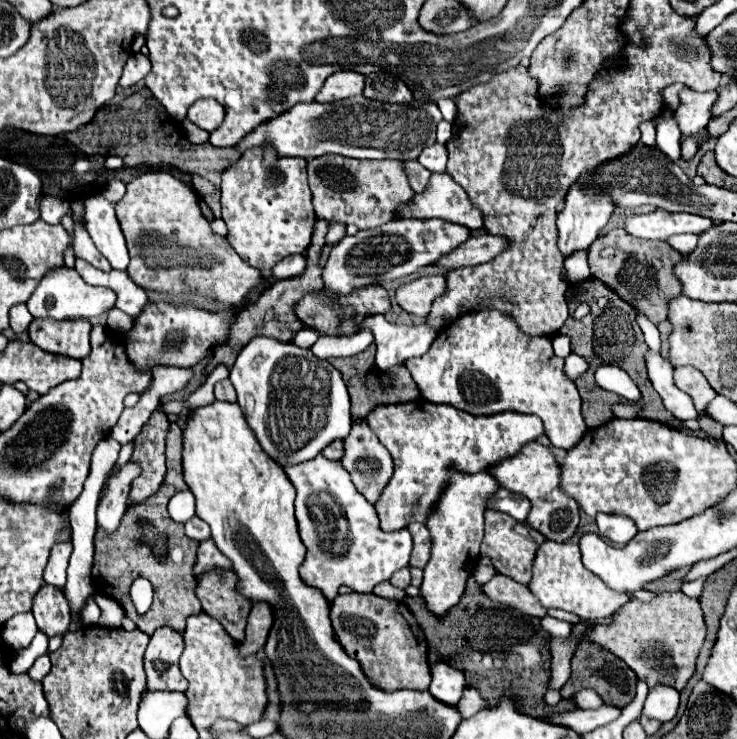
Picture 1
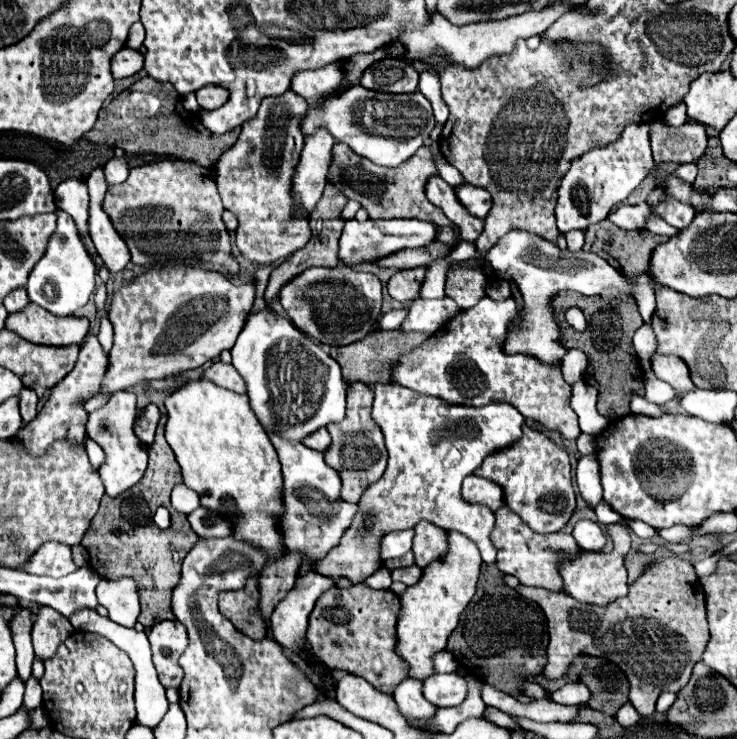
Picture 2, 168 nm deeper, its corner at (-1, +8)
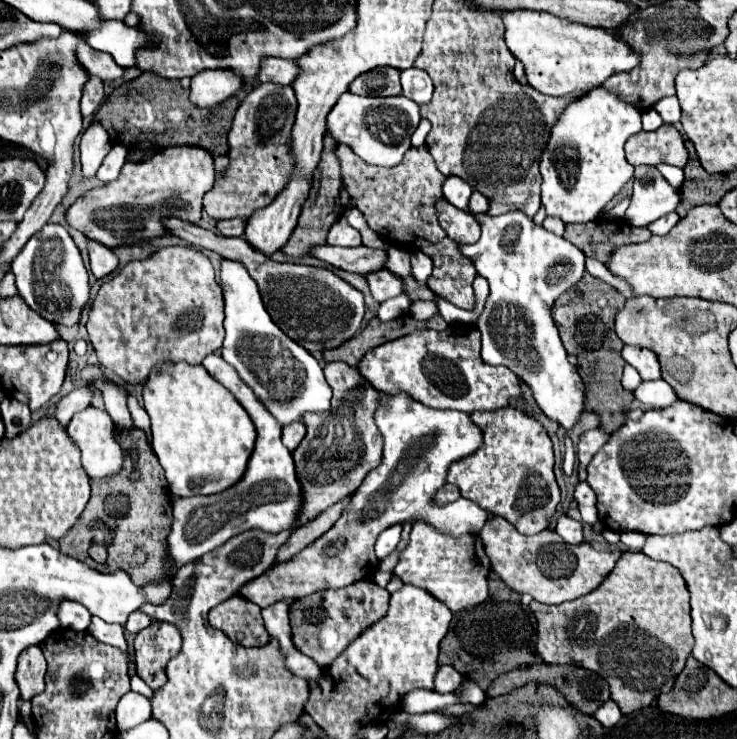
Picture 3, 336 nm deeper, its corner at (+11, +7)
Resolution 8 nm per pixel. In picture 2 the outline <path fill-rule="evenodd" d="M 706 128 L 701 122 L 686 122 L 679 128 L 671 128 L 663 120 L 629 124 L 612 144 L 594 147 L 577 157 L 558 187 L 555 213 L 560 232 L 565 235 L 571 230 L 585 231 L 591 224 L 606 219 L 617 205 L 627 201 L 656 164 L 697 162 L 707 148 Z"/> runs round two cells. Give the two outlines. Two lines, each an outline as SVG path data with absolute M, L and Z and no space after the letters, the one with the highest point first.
M663 120L649 123L649 139L655 163L697 162L707 148L709 138L706 128L701 122L686 122L679 128L667 126Z
M649 123L629 124L624 128L620 138L612 144L607 144L601 148L594 147L588 153L584 153L584 156L577 157L577 160L574 160L569 166L568 173L565 173L560 187L558 187L555 213L560 232L565 235L571 230L585 231L591 224L606 219L617 205L627 201L632 191L639 187L639 184L655 168L655 165L649 139Z

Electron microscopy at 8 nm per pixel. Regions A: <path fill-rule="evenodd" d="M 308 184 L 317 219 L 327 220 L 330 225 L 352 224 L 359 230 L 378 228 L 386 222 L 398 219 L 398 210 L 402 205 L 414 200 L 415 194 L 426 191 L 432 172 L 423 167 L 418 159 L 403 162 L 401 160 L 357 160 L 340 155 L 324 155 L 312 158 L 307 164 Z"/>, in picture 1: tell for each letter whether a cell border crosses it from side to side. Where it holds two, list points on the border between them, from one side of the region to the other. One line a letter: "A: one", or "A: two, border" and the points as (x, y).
A: two, border (404, 162), (403, 167), (408, 184), (415, 193)

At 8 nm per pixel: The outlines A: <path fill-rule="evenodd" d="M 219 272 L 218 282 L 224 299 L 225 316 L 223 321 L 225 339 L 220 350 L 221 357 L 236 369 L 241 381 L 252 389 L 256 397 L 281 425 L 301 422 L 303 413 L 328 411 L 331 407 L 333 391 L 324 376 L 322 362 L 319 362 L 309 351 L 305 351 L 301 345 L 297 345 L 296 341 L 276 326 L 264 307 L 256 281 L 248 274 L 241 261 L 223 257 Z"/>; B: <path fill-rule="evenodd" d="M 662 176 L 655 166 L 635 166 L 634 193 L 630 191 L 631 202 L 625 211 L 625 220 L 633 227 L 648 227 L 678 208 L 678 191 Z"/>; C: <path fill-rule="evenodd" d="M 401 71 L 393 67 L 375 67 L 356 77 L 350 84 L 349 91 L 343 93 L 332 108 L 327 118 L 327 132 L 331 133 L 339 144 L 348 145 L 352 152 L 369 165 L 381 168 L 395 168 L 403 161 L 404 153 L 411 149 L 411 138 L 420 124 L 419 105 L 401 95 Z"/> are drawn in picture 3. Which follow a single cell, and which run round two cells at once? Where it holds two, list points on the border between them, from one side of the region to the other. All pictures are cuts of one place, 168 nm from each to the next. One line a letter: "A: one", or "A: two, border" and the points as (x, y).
A: one
B: one
C: two, border (349, 89), (352, 93), (368, 96), (400, 95)

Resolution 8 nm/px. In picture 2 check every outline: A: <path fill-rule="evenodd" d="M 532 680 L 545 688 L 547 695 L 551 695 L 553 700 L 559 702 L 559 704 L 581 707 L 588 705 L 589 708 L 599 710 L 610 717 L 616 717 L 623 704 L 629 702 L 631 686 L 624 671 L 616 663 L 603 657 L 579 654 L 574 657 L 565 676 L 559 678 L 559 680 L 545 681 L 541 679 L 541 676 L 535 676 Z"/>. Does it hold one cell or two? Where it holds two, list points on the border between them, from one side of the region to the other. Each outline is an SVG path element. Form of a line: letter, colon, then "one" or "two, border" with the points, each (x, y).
A: two, border (550, 694), (565, 683), (581, 681), (591, 693), (587, 704)

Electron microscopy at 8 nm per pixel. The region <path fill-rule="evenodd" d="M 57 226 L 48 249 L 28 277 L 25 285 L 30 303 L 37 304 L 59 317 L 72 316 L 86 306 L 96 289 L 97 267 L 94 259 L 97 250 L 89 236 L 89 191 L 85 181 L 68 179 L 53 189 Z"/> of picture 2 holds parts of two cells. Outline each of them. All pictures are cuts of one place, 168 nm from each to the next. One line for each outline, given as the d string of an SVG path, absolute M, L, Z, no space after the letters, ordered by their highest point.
M68 179L53 189L55 204L57 208L68 213L77 228L80 241L85 246L92 261L97 256L97 250L92 238L89 236L87 222L89 220L89 191L85 181L78 179Z
M57 208L56 231L49 240L48 249L28 277L25 285L30 303L37 304L59 317L72 316L86 306L96 289L97 267L79 238L74 219Z

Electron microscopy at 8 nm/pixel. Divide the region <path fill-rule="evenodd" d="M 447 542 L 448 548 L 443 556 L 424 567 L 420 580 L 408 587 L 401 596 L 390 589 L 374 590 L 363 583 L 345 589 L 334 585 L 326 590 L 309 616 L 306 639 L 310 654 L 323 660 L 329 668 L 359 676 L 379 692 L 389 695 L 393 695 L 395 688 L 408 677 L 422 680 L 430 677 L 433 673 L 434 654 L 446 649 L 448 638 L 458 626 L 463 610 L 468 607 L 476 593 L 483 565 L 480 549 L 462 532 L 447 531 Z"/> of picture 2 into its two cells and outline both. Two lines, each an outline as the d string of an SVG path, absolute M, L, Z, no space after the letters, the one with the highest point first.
M447 531L448 548L440 559L422 569L420 580L408 587L400 597L402 608L397 625L396 650L409 664L409 677L425 680L433 673L433 657L444 651L447 640L474 594L483 565L476 543L458 532Z
M363 583L354 584L345 589L334 585L320 596L309 616L306 639L309 643L310 654L323 660L329 668L337 668L340 672L349 672L353 676L359 676L372 684L379 692L393 695L395 688L409 677L409 664L405 663L404 658L396 650L397 625L401 608L400 597L390 589L374 590Z

